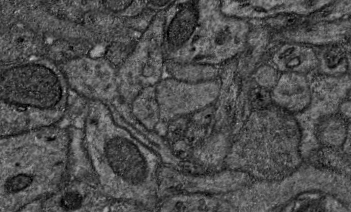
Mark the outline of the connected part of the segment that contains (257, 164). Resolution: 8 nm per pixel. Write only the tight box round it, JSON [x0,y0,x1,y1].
[224,106,304,180]

